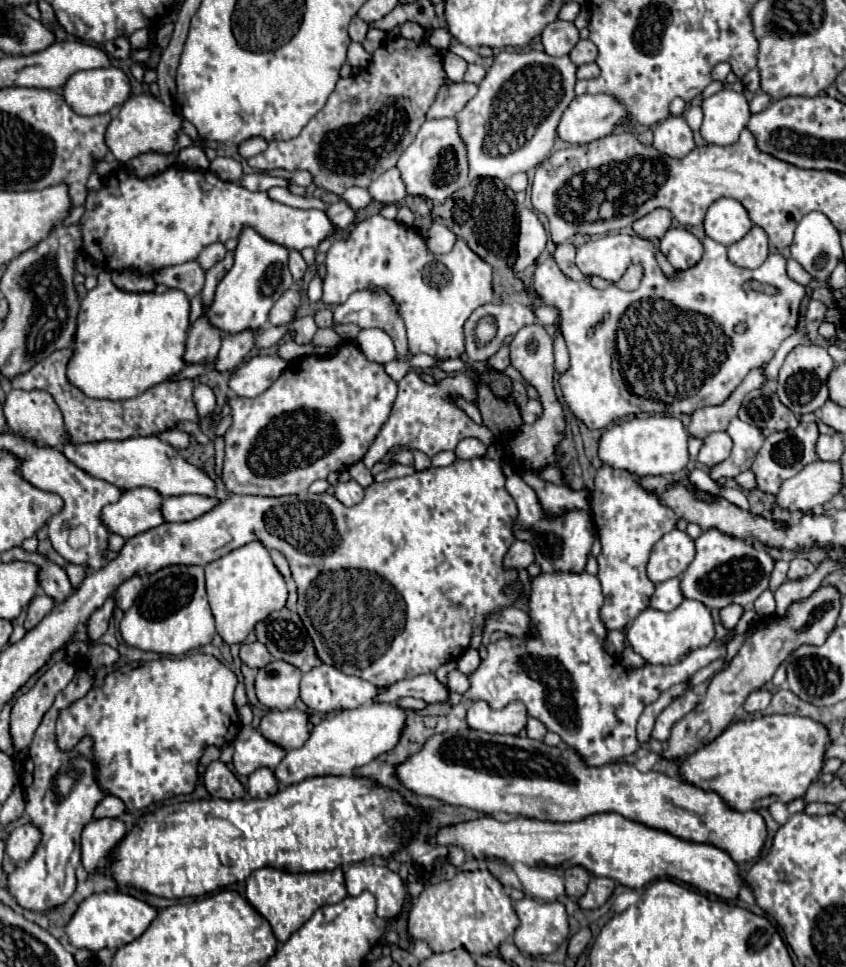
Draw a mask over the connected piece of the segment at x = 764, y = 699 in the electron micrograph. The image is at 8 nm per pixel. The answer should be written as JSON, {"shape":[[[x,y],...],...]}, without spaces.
{"shape":[[[760,688],[760,690],[752,692],[752,694],[746,698],[746,702],[744,702],[744,710],[750,712],[750,714],[754,714],[754,712],[762,712],[762,710],[766,710],[770,698],[772,698],[772,694],[770,694],[768,690]]]}

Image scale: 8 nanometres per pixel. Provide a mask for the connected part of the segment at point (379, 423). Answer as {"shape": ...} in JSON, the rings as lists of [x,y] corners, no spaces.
{"shape":[[[346,338],[332,354],[326,356],[300,356],[292,362],[288,362],[288,368],[280,374],[280,378],[260,396],[256,398],[230,398],[232,406],[232,428],[226,430],[224,442],[226,442],[226,458],[224,458],[224,472],[222,472],[222,482],[226,484],[228,492],[232,494],[254,494],[254,496],[286,496],[286,494],[300,494],[306,492],[308,486],[320,478],[326,478],[330,472],[344,472],[348,470],[354,462],[364,458],[364,452],[372,446],[372,440],[376,438],[376,432],[384,426],[384,420],[388,420],[390,410],[392,410],[392,400],[396,400],[396,382],[386,374],[384,366],[378,362],[370,362],[364,352],[360,352],[358,344],[350,338]]]}

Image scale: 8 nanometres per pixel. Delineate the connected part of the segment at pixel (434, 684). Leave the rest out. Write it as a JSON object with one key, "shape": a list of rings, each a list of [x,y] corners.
{"shape":[[[422,674],[422,676],[414,676],[410,680],[400,680],[400,682],[388,686],[388,690],[378,694],[376,700],[396,702],[402,696],[414,696],[414,698],[426,700],[428,704],[436,704],[436,702],[446,702],[450,698],[450,692],[448,692],[448,686],[438,682],[434,674]]]}

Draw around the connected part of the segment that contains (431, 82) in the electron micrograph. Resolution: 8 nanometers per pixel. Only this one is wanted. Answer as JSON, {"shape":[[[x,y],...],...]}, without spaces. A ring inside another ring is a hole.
{"shape":[[[402,36],[386,40],[388,48],[378,48],[372,52],[370,66],[358,74],[348,78],[340,78],[334,92],[330,94],[326,106],[302,128],[296,138],[290,140],[274,140],[270,146],[258,156],[248,158],[248,164],[258,170],[276,170],[282,168],[286,172],[308,170],[314,176],[314,184],[318,188],[326,188],[334,194],[344,194],[350,186],[368,188],[372,180],[384,174],[388,168],[394,168],[400,154],[412,144],[416,132],[426,120],[426,112],[438,96],[442,86],[452,84],[442,68],[442,56],[436,48],[428,44],[428,40],[408,40]],[[358,96],[358,104],[350,104],[350,98]]]}

